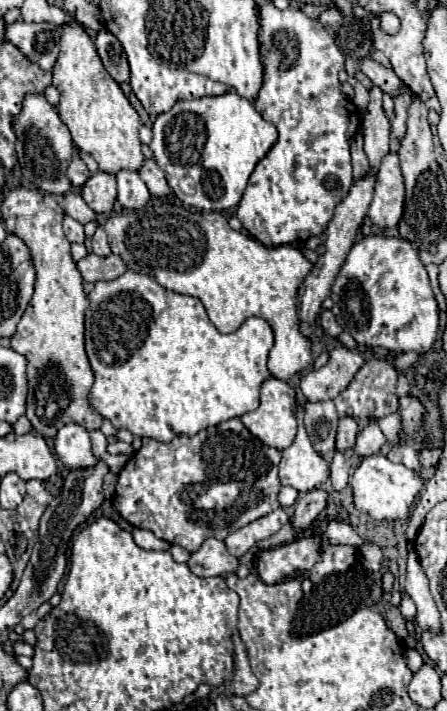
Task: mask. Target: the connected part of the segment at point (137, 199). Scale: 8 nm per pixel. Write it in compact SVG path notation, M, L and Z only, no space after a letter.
M118 171L116 173L116 183L118 183L116 201L124 209L136 211L136 209L142 209L148 203L148 199L150 199L148 187L136 171Z

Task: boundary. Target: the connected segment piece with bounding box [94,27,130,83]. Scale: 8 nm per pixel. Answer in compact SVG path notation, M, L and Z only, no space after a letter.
M102 27L98 31L98 37L96 37L96 51L106 67L106 71L110 73L110 77L116 81L116 83L124 83L130 79L130 69L128 69L128 61L126 61L126 53L120 45L120 41L106 29Z

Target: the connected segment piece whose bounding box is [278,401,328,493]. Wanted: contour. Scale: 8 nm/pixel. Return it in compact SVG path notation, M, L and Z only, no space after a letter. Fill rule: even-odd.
M297 401L296 418L298 433L294 437L294 443L282 451L280 459L280 483L290 485L298 489L300 493L308 493L310 489L316 489L324 485L328 479L328 463L314 453L314 447L310 445L310 439L304 431L304 407Z

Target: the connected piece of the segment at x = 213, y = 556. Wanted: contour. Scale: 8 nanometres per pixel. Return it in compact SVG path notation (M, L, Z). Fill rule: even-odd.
M210 537L196 553L192 553L188 567L198 577L216 577L234 573L238 569L238 559L226 551L222 541Z

